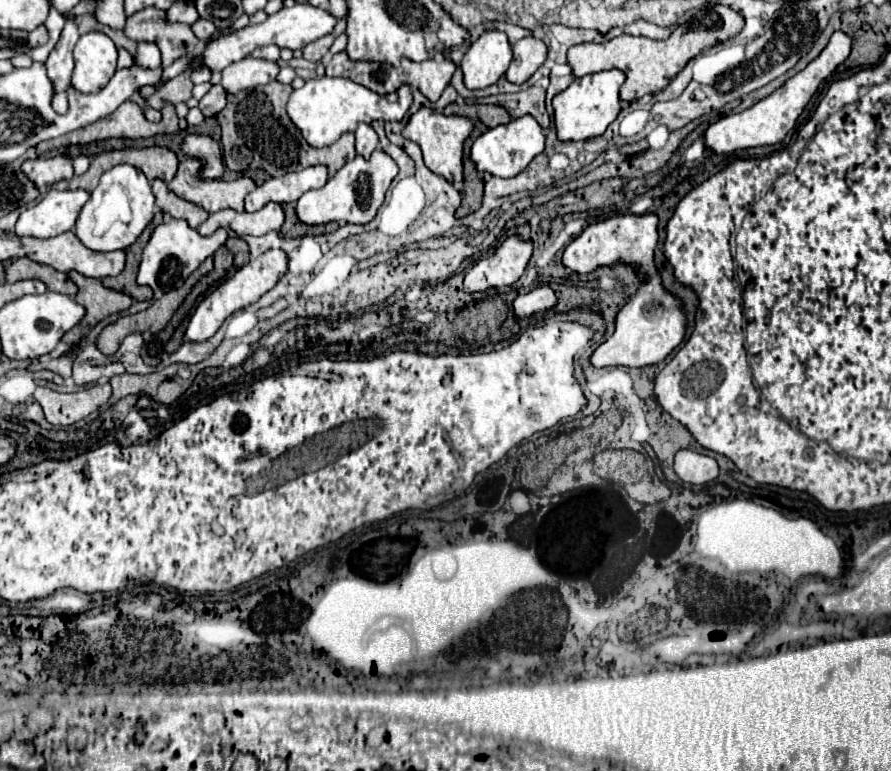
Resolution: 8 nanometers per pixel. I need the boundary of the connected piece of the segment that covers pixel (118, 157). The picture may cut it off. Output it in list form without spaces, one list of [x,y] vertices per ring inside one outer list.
[[[153,146],[153,148],[141,148],[141,150],[135,150],[135,148],[113,150],[113,152],[103,152],[95,156],[89,170],[83,176],[73,176],[69,180],[69,188],[71,190],[81,188],[91,192],[97,186],[101,174],[117,164],[131,164],[143,170],[147,180],[159,178],[163,182],[169,182],[177,172],[177,156],[167,148]]]

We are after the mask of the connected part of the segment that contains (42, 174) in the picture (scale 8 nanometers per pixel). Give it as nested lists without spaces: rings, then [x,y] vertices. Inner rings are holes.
[[[55,156],[47,160],[25,160],[21,170],[27,174],[29,180],[35,182],[37,188],[47,188],[59,180],[69,180],[73,176],[73,164],[67,156]]]

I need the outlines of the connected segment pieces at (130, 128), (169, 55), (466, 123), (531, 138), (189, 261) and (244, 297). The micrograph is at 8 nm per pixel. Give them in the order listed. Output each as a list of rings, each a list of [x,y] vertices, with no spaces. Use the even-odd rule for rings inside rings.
[[[127,100],[127,102],[123,102],[123,104],[121,104],[111,116],[107,116],[107,118],[101,118],[101,120],[97,120],[97,122],[85,126],[85,128],[79,128],[79,130],[75,130],[75,132],[63,134],[63,136],[59,136],[59,138],[55,138],[55,140],[47,140],[47,142],[37,144],[37,152],[43,152],[43,150],[47,150],[47,148],[63,148],[63,146],[69,146],[69,144],[89,144],[89,142],[107,140],[107,138],[151,138],[151,136],[157,136],[157,134],[175,134],[175,132],[179,132],[175,108],[169,106],[169,108],[165,108],[161,114],[163,114],[163,120],[161,120],[159,124],[153,124],[153,122],[145,120],[143,110],[141,110],[135,102]]]
[[[145,8],[135,16],[129,16],[125,36],[135,42],[157,44],[163,56],[163,68],[199,48],[199,40],[191,26],[167,22],[167,14],[157,8]]]
[[[421,108],[419,112],[415,112],[409,118],[409,122],[403,130],[403,136],[421,146],[425,166],[433,174],[443,176],[447,182],[451,182],[455,186],[461,186],[463,184],[463,164],[461,164],[463,142],[471,134],[471,130],[473,130],[473,122],[463,116],[445,116],[445,114],[435,112],[431,108]]]
[[[521,116],[507,126],[497,126],[481,134],[471,146],[471,160],[477,170],[489,172],[499,178],[513,178],[527,168],[527,164],[545,150],[545,134],[533,116]]]
[[[169,218],[167,222],[159,224],[155,228],[155,232],[151,234],[151,240],[147,242],[147,246],[143,248],[143,258],[141,258],[141,264],[139,264],[139,274],[137,274],[137,282],[141,286],[149,286],[153,290],[173,290],[173,288],[179,288],[187,276],[197,270],[197,266],[215,254],[215,250],[219,246],[223,246],[227,240],[227,232],[223,228],[215,230],[211,236],[199,236],[197,230],[189,228],[185,220],[175,220],[175,218]]]
[[[267,250],[263,256],[249,260],[243,268],[239,268],[231,278],[227,278],[221,286],[217,286],[217,290],[213,290],[209,296],[205,296],[199,306],[195,308],[189,326],[187,326],[187,340],[191,342],[205,342],[209,340],[225,322],[225,318],[229,318],[233,312],[243,310],[251,304],[255,304],[265,292],[269,292],[279,278],[287,272],[287,254],[283,250]]]

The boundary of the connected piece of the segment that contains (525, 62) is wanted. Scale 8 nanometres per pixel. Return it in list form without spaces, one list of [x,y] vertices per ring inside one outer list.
[[[527,36],[513,46],[513,60],[511,66],[505,74],[505,78],[513,84],[523,84],[525,80],[531,78],[531,74],[547,60],[547,46],[533,38]]]

